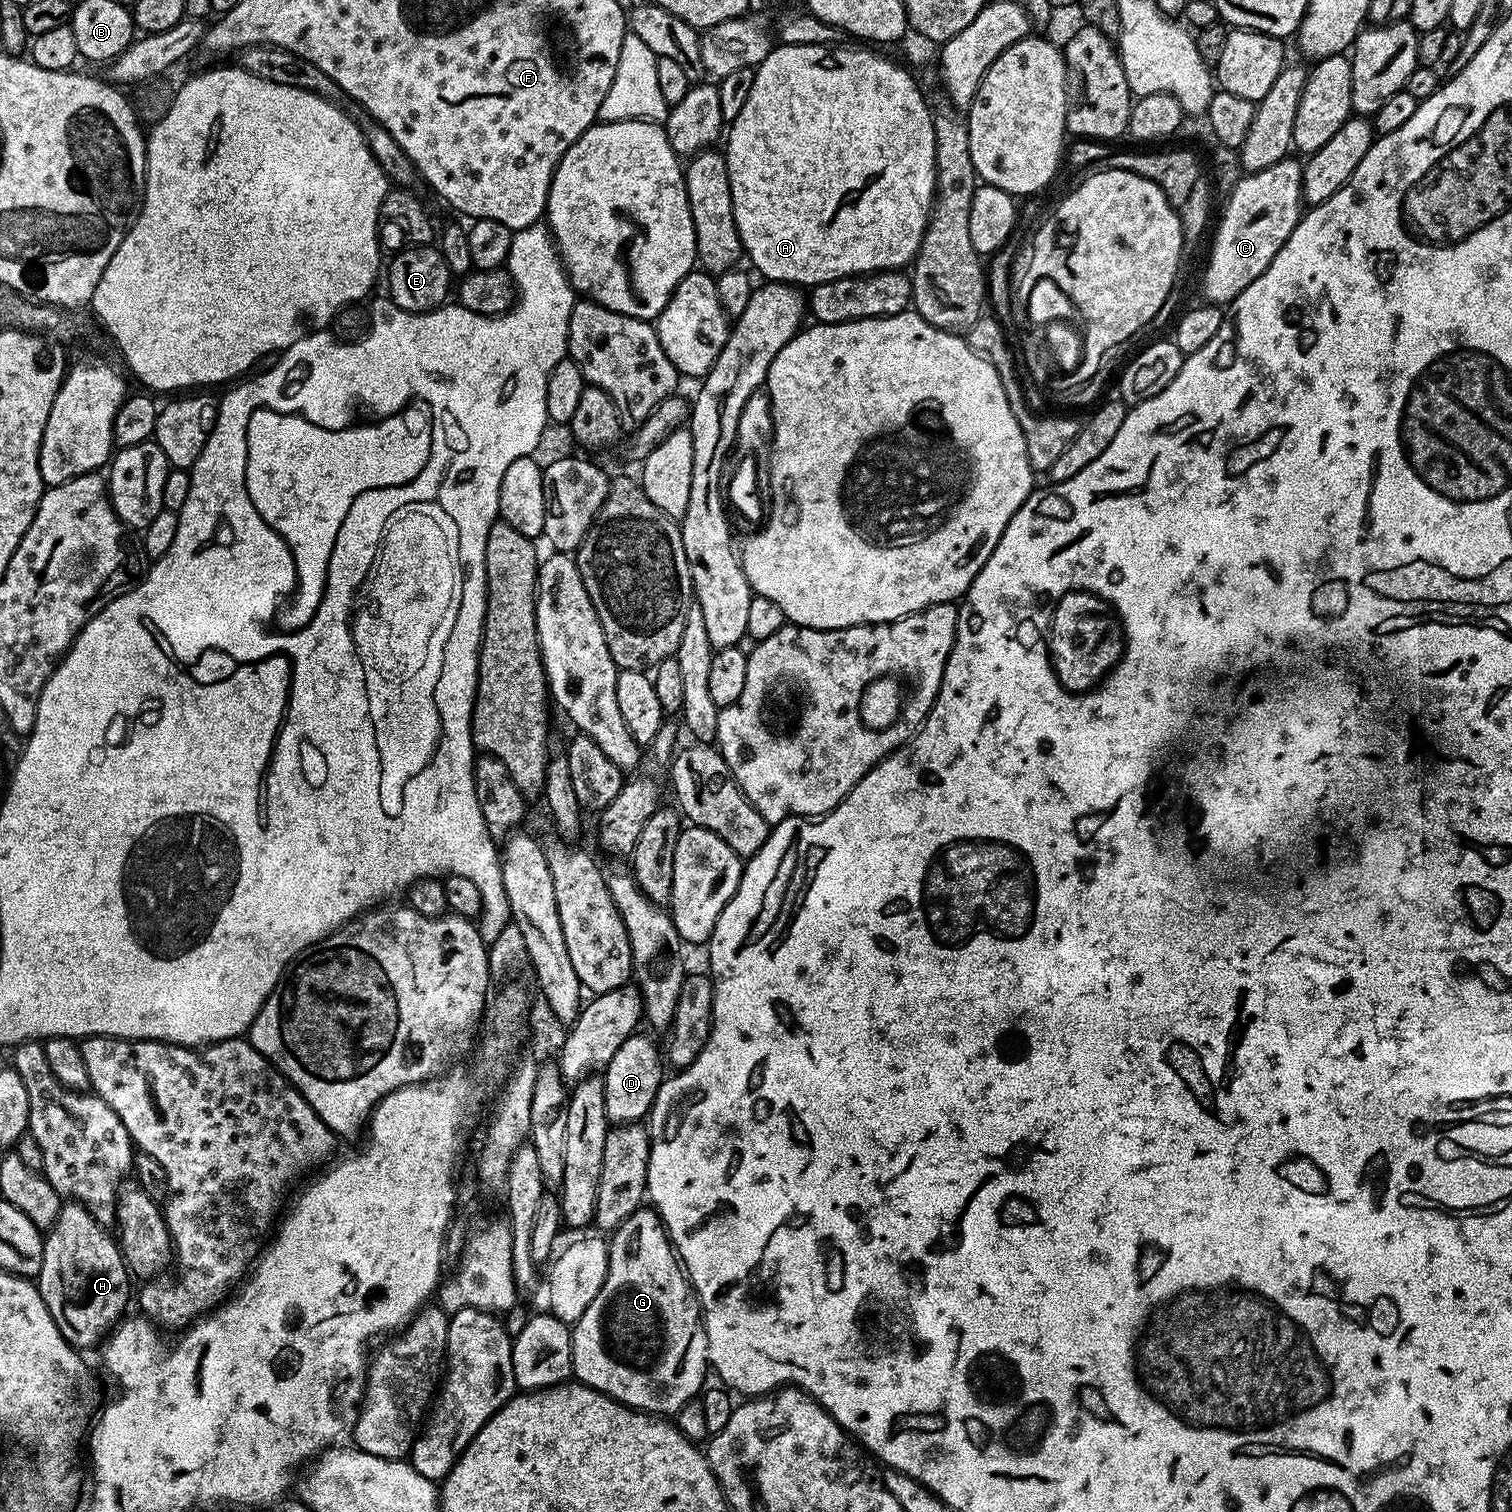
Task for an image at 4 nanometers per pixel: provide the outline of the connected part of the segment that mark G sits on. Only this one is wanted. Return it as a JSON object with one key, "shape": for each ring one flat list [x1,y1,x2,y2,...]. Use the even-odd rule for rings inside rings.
{"shape":[[641,1206,630,1218,623,1220,617,1228,613,1228,610,1233,608,1245,608,1273,605,1281,602,1282,601,1289,590,1302,585,1313,582,1314,576,1323,571,1325,572,1330,572,1374,579,1383,588,1388,598,1390,606,1394,612,1400,617,1400,619,1404,624,1404,628,1408,634,1408,637,1412,655,1414,661,1418,671,1417,671,1412,676,1412,679,1408,684,1408,688,1403,695,1401,705,1387,704,1375,709,1375,710,1365,708,1363,708,1339,704,1333,704,1325,700,1314,700,1306,696,1302,692,1286,688,1282,688,1277,676,1255,668,1242,664,1226,660,1222,659,1216,651,1207]]}

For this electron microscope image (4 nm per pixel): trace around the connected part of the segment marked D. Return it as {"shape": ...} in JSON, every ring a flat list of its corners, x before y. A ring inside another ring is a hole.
{"shape":[[633,1033,622,1042,614,1057,603,1069,603,1106,609,1123,614,1126,639,1123,651,1111,654,1098,664,1081,660,1068,662,1058,659,1049,641,1033]]}

